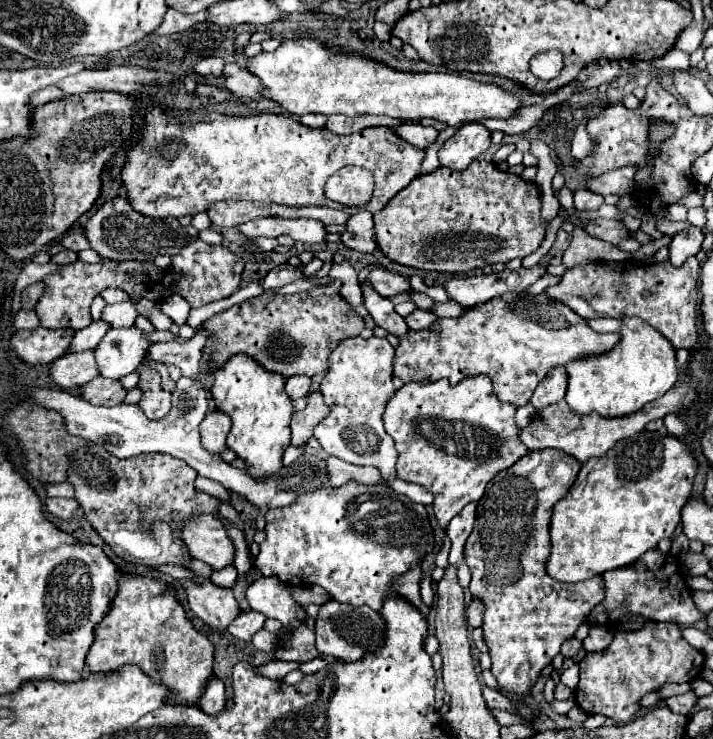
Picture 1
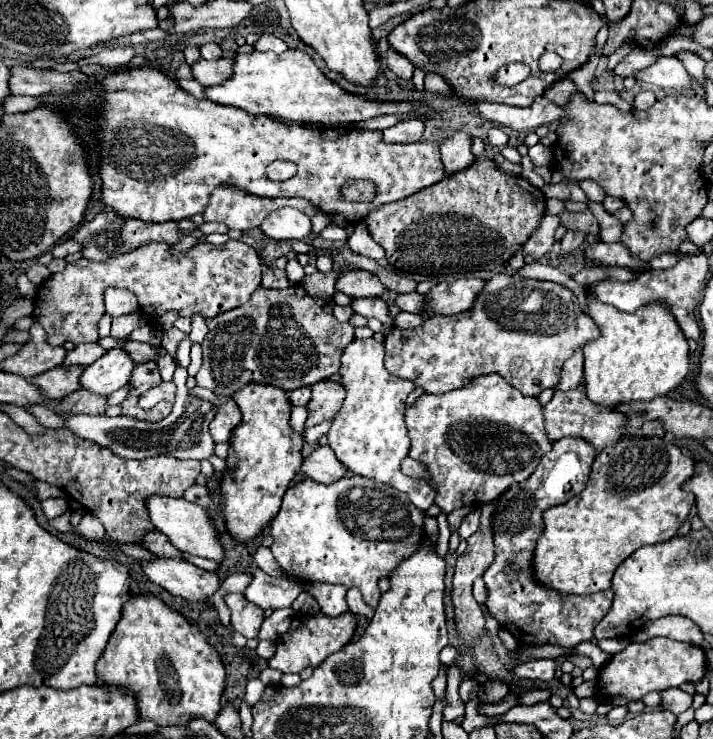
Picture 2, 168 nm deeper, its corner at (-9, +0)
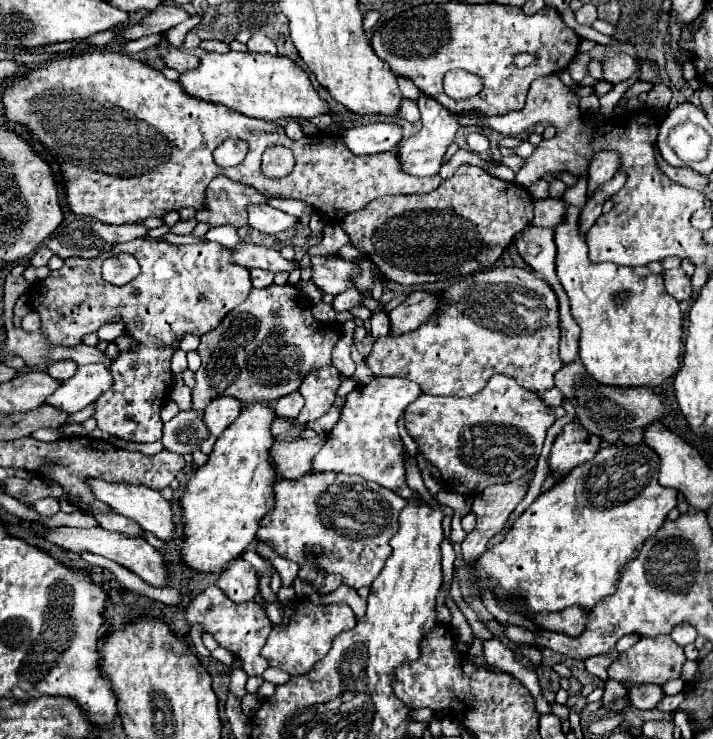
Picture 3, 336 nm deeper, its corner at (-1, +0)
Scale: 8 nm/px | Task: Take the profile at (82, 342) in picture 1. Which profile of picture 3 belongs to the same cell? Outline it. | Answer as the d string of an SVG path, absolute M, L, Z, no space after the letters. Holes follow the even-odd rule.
M68 359L68 361L56 361L56 363L50 363L46 371L48 371L54 379L58 379L58 381L66 381L66 379L70 379L70 377L76 373L76 369L78 369L78 363Z

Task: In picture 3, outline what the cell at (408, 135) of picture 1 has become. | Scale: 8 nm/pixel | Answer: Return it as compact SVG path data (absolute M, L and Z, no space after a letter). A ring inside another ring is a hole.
M370 123L352 127L344 133L344 143L356 155L396 151L400 139L402 139L402 127L396 123Z

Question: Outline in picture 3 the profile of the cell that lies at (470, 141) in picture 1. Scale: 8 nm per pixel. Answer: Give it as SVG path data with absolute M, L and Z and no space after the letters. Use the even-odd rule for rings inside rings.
M424 93L418 99L418 107L420 107L420 115L422 115L422 129L414 137L408 137L408 139L400 141L398 155L400 155L400 161L404 163L406 173L416 175L416 177L438 175L440 165L442 165L444 155L446 155L446 149L456 137L456 129L458 129L457 116L456 113L442 107L434 97L428 97Z

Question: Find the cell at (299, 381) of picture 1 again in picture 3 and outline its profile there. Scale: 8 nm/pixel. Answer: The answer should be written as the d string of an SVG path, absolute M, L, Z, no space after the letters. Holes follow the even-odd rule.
M290 393L288 397L280 397L274 405L278 417L298 417L300 409L304 407L304 397L300 393Z

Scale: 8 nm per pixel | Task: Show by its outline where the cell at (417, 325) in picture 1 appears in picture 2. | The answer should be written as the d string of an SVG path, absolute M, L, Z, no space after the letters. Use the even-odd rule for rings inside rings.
M398 313L396 315L396 329L414 329L422 323L424 319L416 313Z

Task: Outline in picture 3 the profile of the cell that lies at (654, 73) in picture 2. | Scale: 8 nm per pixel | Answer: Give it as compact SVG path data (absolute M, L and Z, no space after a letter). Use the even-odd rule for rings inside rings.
M620 53L620 55L612 55L612 57L604 57L604 79L610 83L620 83L630 79L632 75L636 75L640 71L640 63L638 59Z

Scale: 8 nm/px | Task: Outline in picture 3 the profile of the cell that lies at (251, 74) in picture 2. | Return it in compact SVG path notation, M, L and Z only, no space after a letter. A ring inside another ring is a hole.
M204 53L200 65L194 71L180 75L180 85L192 97L226 105L232 111L238 111L256 119L312 119L322 113L328 113L328 103L312 87L308 75L288 57L268 55L268 53Z

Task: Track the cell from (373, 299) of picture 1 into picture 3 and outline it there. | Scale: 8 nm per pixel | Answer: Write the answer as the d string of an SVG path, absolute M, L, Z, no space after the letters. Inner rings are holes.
M348 289L334 297L332 307L336 311L352 311L354 307L362 307L362 293L358 289Z

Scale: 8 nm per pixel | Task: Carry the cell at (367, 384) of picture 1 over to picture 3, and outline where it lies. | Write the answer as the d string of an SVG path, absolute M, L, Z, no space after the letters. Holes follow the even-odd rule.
M374 377L366 385L354 387L346 395L342 415L326 437L324 447L314 457L314 471L334 471L360 475L386 489L398 491L406 485L406 447L398 433L398 417L420 395L420 385L400 377Z

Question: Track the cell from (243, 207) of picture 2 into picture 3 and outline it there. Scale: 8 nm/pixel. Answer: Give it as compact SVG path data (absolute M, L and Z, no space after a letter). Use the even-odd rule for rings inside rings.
M218 175L206 189L206 205L196 211L196 221L208 223L210 227L232 225L240 229L248 225L248 207L258 203L268 203L268 197L250 185Z

